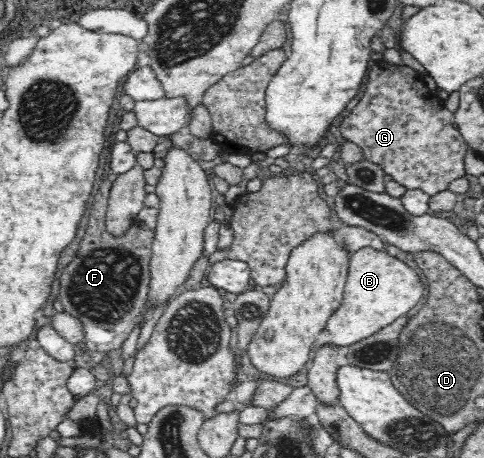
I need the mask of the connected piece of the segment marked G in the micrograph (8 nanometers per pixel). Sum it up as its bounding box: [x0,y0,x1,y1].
[337,57,467,197]

